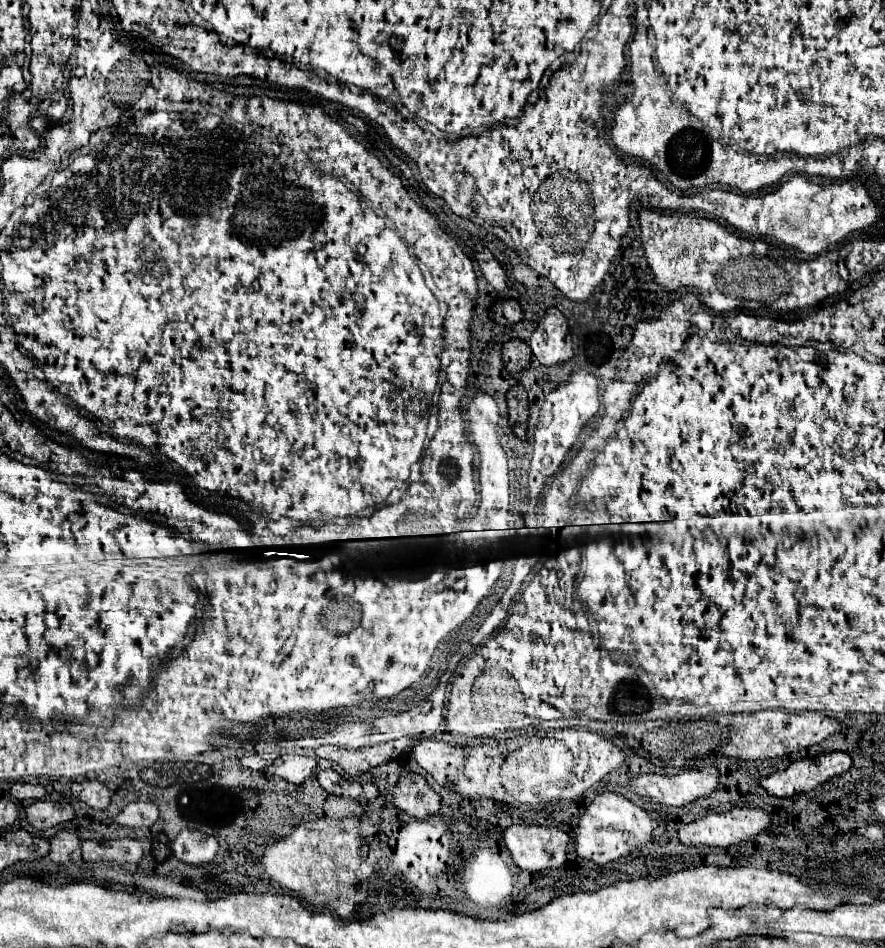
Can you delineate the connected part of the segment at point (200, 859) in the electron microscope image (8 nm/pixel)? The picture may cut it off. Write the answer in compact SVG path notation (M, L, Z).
M184 829L172 845L174 855L180 861L190 863L190 865L210 863L216 857L218 849L220 849L220 843L216 837L196 831L196 829Z

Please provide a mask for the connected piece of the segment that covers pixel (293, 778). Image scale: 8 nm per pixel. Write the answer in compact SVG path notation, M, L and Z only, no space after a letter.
M282 755L274 761L270 771L290 783L304 783L316 771L316 759L302 755Z

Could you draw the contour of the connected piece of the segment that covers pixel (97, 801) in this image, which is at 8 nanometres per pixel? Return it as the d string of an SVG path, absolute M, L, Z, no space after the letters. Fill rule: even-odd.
M84 781L80 783L82 791L78 793L78 799L84 801L92 809L106 809L110 805L110 791L100 781Z

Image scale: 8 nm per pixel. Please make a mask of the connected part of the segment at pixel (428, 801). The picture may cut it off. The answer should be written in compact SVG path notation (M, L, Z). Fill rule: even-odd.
M410 773L410 775L398 779L398 783L394 787L394 803L402 811L406 811L418 819L426 819L426 817L438 813L438 809L442 807L440 795L418 773Z

